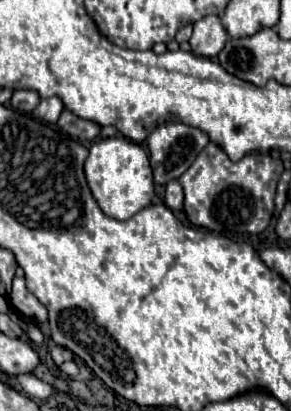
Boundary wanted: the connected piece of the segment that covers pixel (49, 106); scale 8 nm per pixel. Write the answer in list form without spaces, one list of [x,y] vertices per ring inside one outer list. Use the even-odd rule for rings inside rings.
[[[53,96],[53,98],[41,100],[39,106],[33,110],[33,116],[37,120],[41,120],[41,122],[53,124],[53,122],[57,122],[57,118],[59,118],[61,112],[63,112],[63,102],[57,96]]]

